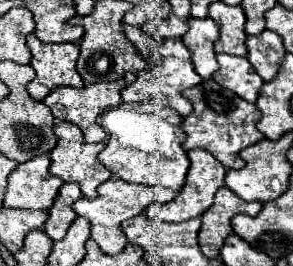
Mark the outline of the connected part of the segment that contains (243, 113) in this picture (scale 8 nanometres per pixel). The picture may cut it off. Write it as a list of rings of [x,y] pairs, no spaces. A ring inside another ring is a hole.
[[[213,78],[203,80],[199,86],[185,90],[183,96],[193,104],[193,112],[189,118],[193,120],[193,128],[191,130],[185,128],[185,132],[189,132],[183,144],[185,150],[203,148],[203,150],[209,150],[227,170],[243,168],[243,160],[239,158],[239,152],[265,138],[255,126],[259,120],[259,110],[247,100],[233,94],[231,90],[227,90],[225,86],[217,84]]]

